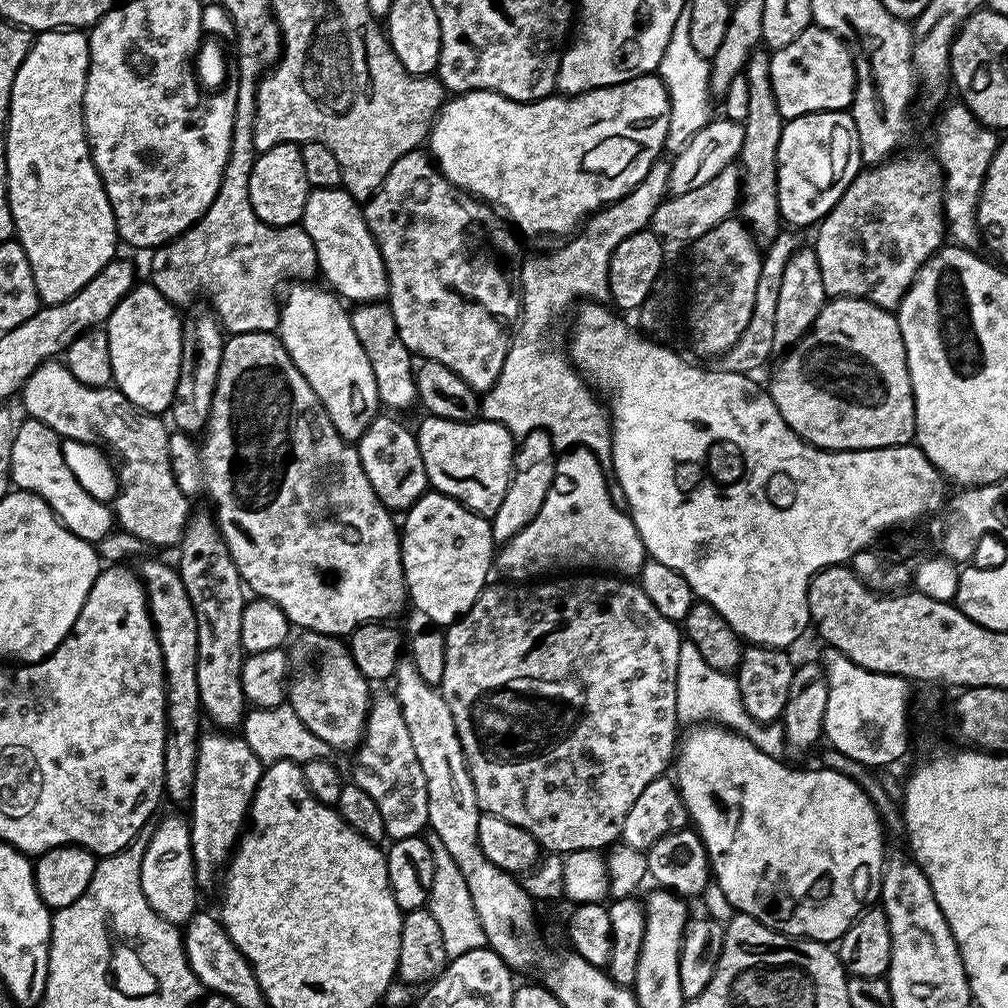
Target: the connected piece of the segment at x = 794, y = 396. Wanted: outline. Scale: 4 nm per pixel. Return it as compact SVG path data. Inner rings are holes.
M838 296L829 299L825 303L823 310L818 314L818 318L814 318L814 322L810 326L810 330L799 340L797 344L792 345L783 353L784 356L780 361L775 361L776 369L772 372L772 381L767 381L766 390L772 395L774 406L778 406L778 414L782 414L782 418L786 418L786 426L790 426L790 430L794 430L794 434L798 434L806 443L812 444L815 448L826 448L830 452L853 452L854 450L866 450L867 448L897 448L903 444L910 444L916 438L916 403L914 402L914 394L912 393L912 379L910 378L910 370L908 369L908 359L906 358L906 346L902 342L902 330L900 322L895 311L887 308L879 308L870 303L869 300L859 300L853 296Z

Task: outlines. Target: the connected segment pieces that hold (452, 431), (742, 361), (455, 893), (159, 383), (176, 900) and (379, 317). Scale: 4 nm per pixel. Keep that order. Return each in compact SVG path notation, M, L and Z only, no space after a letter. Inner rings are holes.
M425 415L423 419L415 434L429 485L466 505L471 512L491 518L498 506L502 506L502 498L506 498L508 483L512 481L512 432L498 422L483 418L447 420Z
M781 230L767 245L762 256L762 274L758 274L758 290L754 294L754 310L750 314L750 323L746 325L746 330L742 330L742 338L738 338L738 342L734 342L734 346L730 346L730 350L724 353L723 371L756 374L768 359L773 359L776 350L774 314L778 311L778 289L782 286L782 273L786 271L786 262L790 262L793 254L802 246L802 240L795 234L797 235L792 230Z
M429 831L426 839L430 846L432 865L434 866L426 907L430 914L434 914L434 918L438 922L442 933L442 946L446 946L448 957L470 954L470 950L485 947L488 939L478 922L478 910L474 910L470 890L466 890L466 878L462 878L462 870L458 870L454 858L450 858L446 846L442 846L442 838L438 838L438 834Z
M140 282L114 306L106 322L115 387L144 412L164 414L172 407L184 333L182 316L176 312L179 312L177 305L171 304L151 282Z
M168 816L160 825L152 828L152 837L148 840L146 854L142 854L142 894L146 894L146 902L159 916L166 922L183 926L187 924L188 919L198 911L196 904L196 891L198 885L196 882L196 867L192 857L192 830L187 819L180 816Z
M387 303L357 304L351 309L350 315L354 334L358 334L358 342L362 342L366 358L370 358L370 370L374 370L374 382L378 382L381 405L388 410L408 408L412 403L415 405L418 397L414 357L409 352L406 342L398 338L398 326L394 326L394 314L388 309Z

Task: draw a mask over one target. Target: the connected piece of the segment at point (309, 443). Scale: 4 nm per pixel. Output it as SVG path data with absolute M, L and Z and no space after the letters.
M247 332L237 336L229 335L222 350L222 363L219 366L218 382L215 384L214 398L211 402L211 414L203 433L204 445L198 448L195 440L187 433L174 432L168 437L170 446L171 468L179 489L187 496L194 496L201 491L206 493L210 501L214 496L224 496L224 504L214 505L216 522L220 533L230 550L230 558L244 581L247 591L261 600L274 602L286 614L289 625L306 632L317 632L327 636L347 638L358 626L388 622L403 610L409 603L408 587L404 581L404 567L400 557L400 532L398 524L392 521L393 513L374 494L374 486L370 486L370 478L366 478L366 470L360 461L359 451L349 441L344 440L334 430L334 422L326 414L318 394L310 390L310 382L302 378L298 366L285 350L279 335L272 332Z

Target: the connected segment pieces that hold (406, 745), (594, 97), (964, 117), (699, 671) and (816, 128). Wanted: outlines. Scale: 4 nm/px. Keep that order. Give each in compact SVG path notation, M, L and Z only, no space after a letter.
M395 695L380 696L371 701L368 709L366 731L355 749L356 765L351 779L374 802L382 814L384 835L389 841L419 836L428 828L428 791L426 774L422 774L422 762L414 754L414 742L410 742L410 729Z
M649 74L615 84L609 88L595 88L580 96L553 94L544 100L531 100L528 104L519 104L517 100L511 100L497 92L462 92L453 95L440 109L436 121L432 123L432 130L428 134L426 148L436 167L440 169L440 173L455 188L460 188L468 195L476 197L477 200L483 200L485 204L492 205L497 212L506 217L509 225L517 233L523 234L525 232L528 236L560 236L559 238L564 238L575 233L592 213L599 212L606 205L613 204L618 198L630 194L630 190L634 190L634 186L638 186L638 182L642 182L642 178L646 178L650 166L654 161L661 159L662 153L665 151L664 143L669 126L668 87L663 84L659 75Z
M955 102L940 116L936 124L936 149L934 155L944 170L944 219L946 232L961 248L979 249L982 244L980 227L976 224L976 207L984 176L996 153L998 136L984 127L980 119L963 102Z
M687 642L681 643L678 650L678 706L676 718L681 725L704 726L712 725L727 728L730 732L737 732L745 736L758 750L773 753L783 757L786 752L784 743L784 729L779 723L760 724L750 714L746 714L746 706L742 706L742 694L736 685L735 675L714 670L702 654L698 654L698 646Z
M815 112L787 121L778 142L778 210L785 225L804 228L807 224L819 225L825 214L834 207L838 198L846 194L850 182L862 170L858 130L854 118L847 112Z

